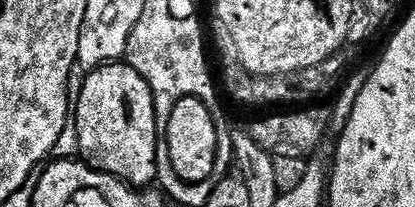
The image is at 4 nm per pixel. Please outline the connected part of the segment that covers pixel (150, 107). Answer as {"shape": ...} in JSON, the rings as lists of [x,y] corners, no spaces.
{"shape":[[[111,63],[99,65],[97,69],[85,74],[86,82],[78,93],[78,106],[72,109],[72,125],[74,121],[74,133],[78,136],[78,149],[81,160],[92,169],[99,169],[101,173],[107,173],[125,181],[135,187],[146,187],[149,181],[155,180],[154,151],[154,114],[153,95],[148,83],[127,63]]]}

